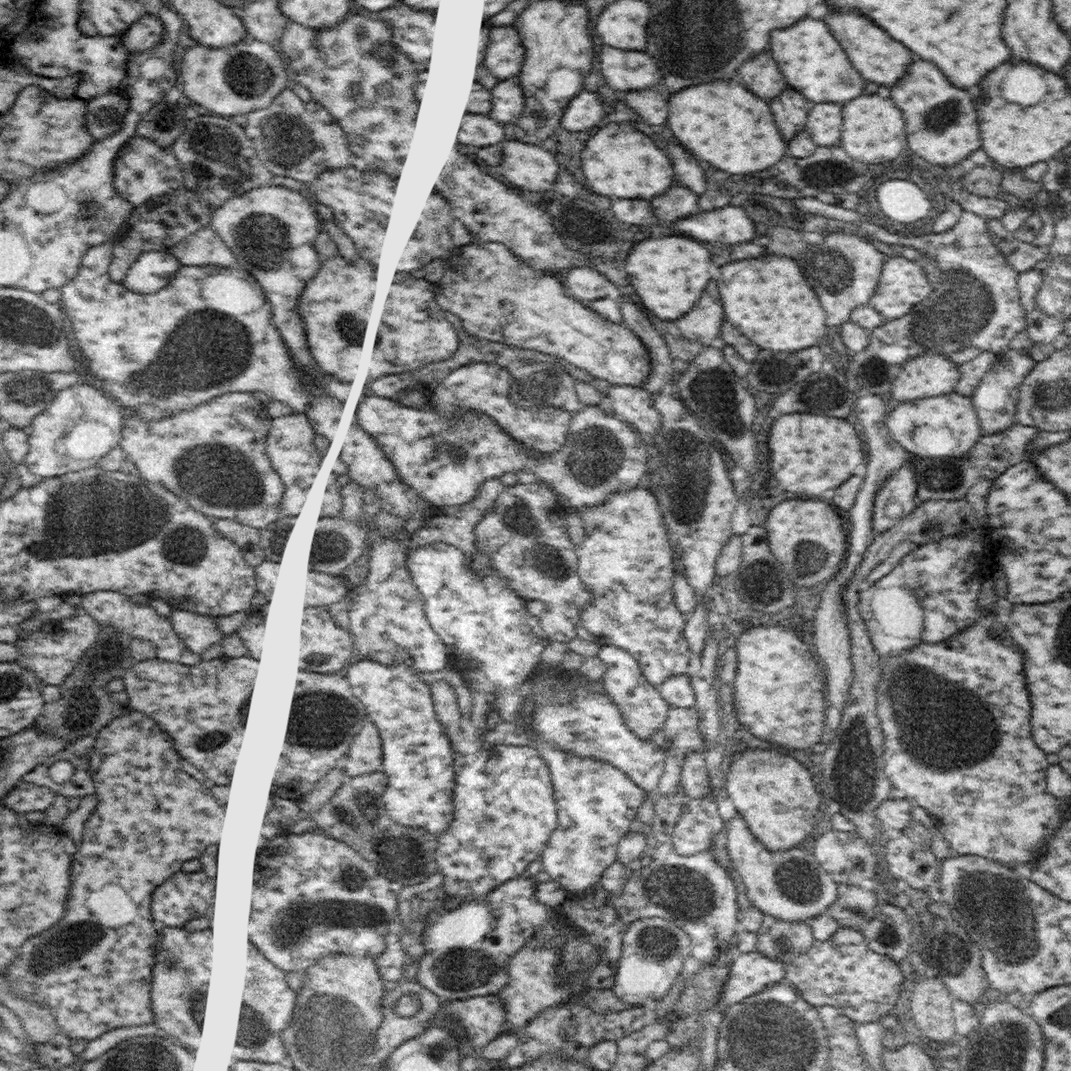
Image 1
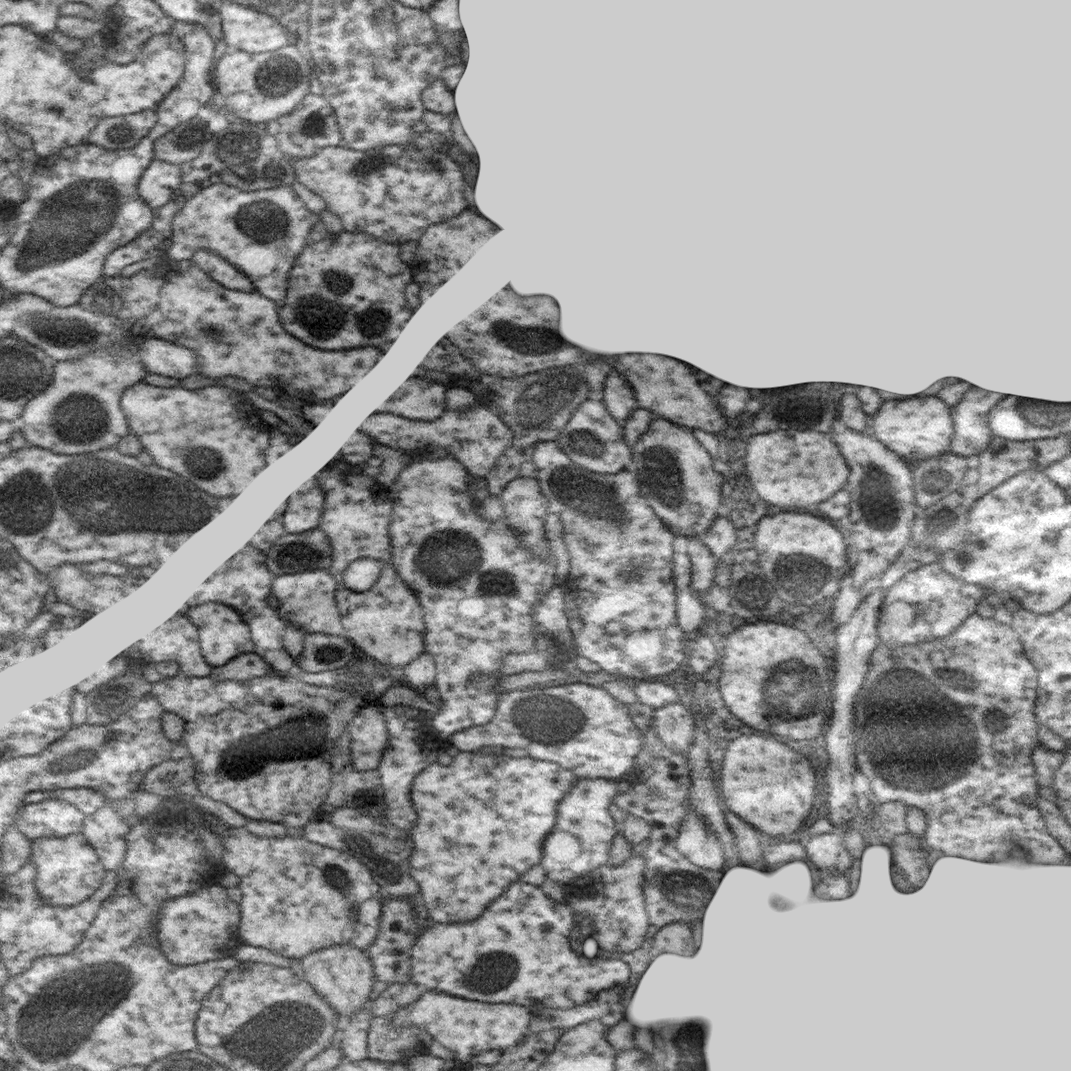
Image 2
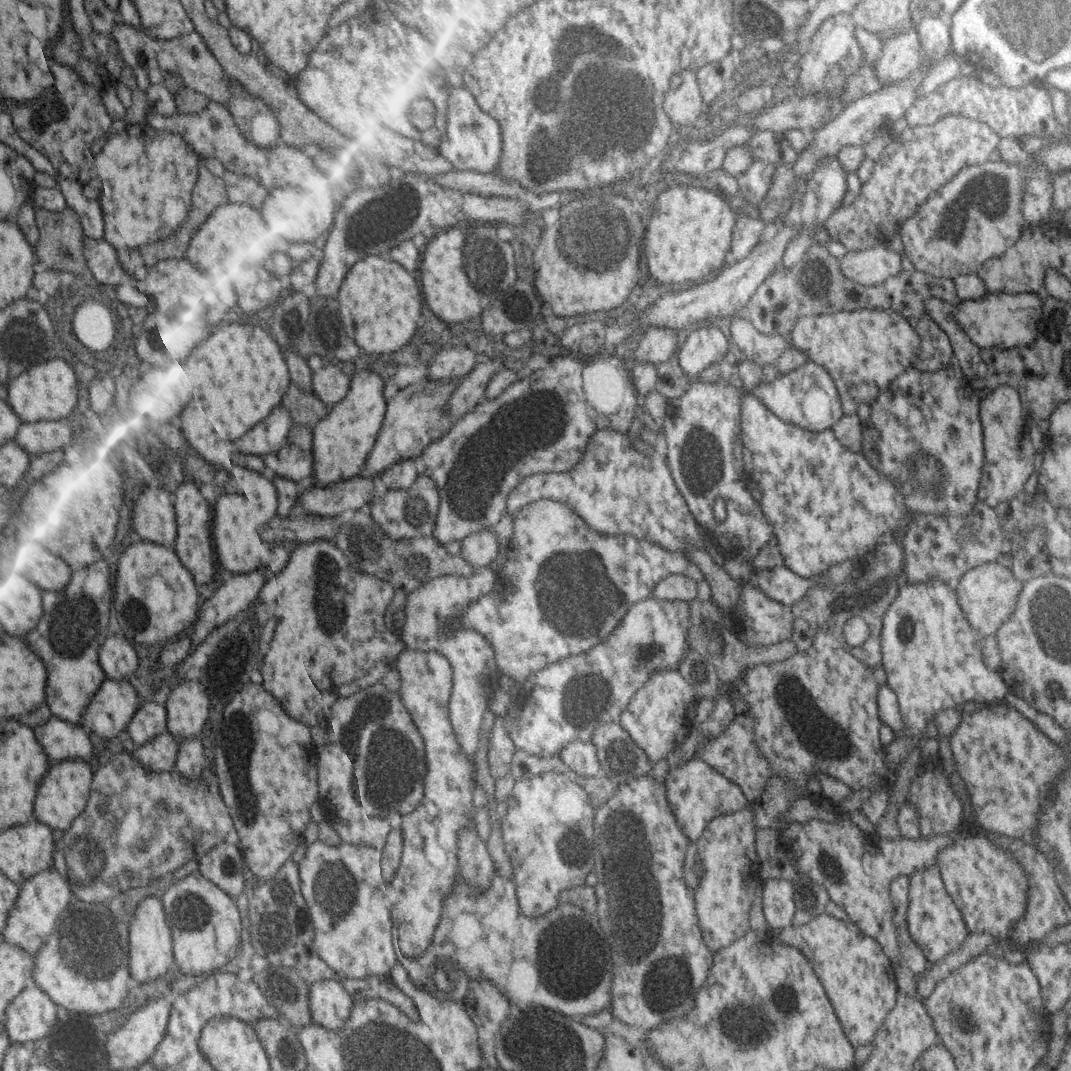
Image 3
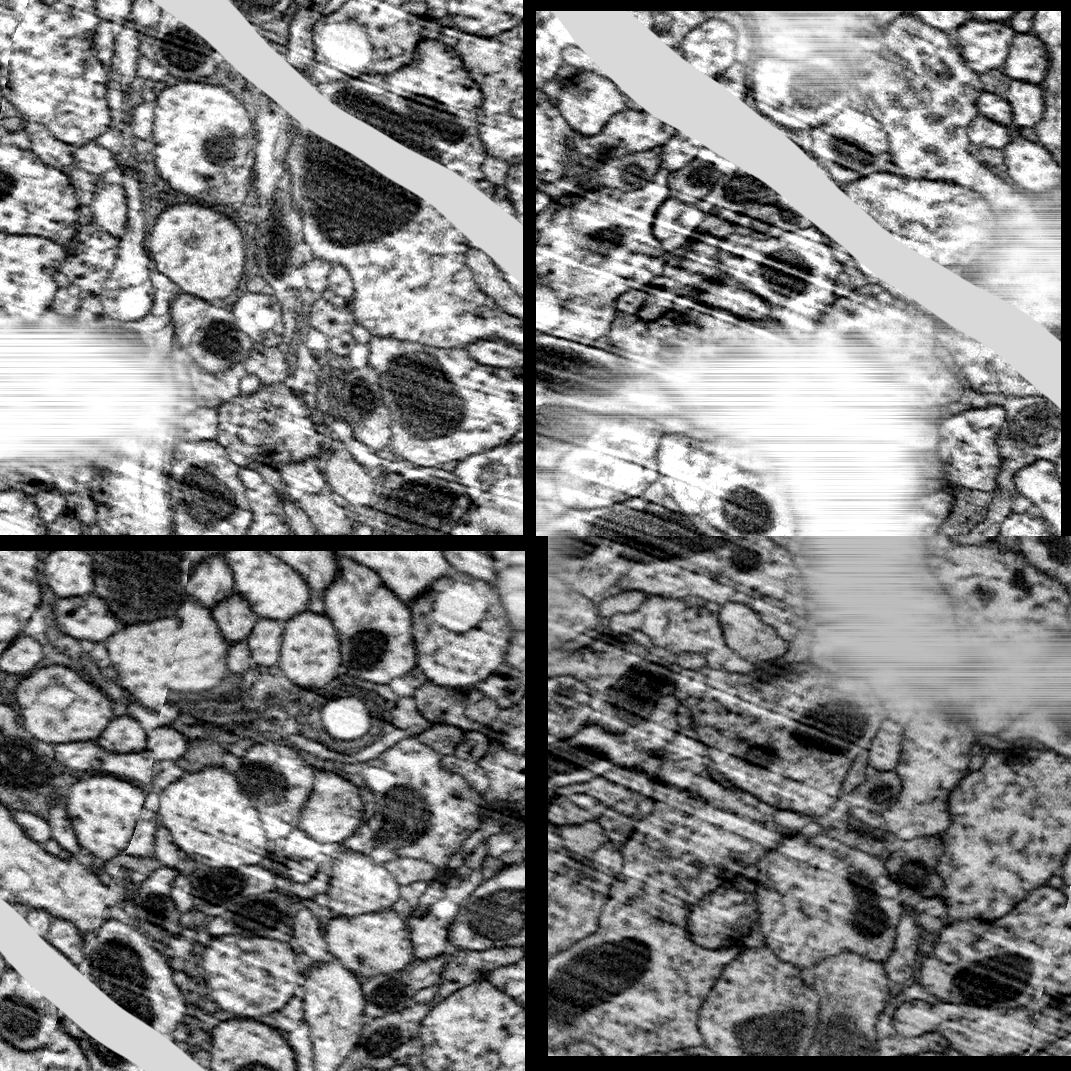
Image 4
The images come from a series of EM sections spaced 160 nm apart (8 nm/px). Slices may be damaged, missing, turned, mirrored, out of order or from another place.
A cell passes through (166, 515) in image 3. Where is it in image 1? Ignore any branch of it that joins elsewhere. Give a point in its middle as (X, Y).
(680, 202)

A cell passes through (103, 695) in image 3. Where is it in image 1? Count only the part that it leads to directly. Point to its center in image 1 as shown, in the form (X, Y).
(509, 100)

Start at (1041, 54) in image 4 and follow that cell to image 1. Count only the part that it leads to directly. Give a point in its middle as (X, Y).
(504, 58)

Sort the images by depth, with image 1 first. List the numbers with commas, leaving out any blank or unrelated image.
1, 4, 2, 3

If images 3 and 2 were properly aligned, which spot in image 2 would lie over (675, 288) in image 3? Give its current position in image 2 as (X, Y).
(718, 745)

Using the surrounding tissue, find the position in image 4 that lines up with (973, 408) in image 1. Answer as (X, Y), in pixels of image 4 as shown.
(415, 929)

